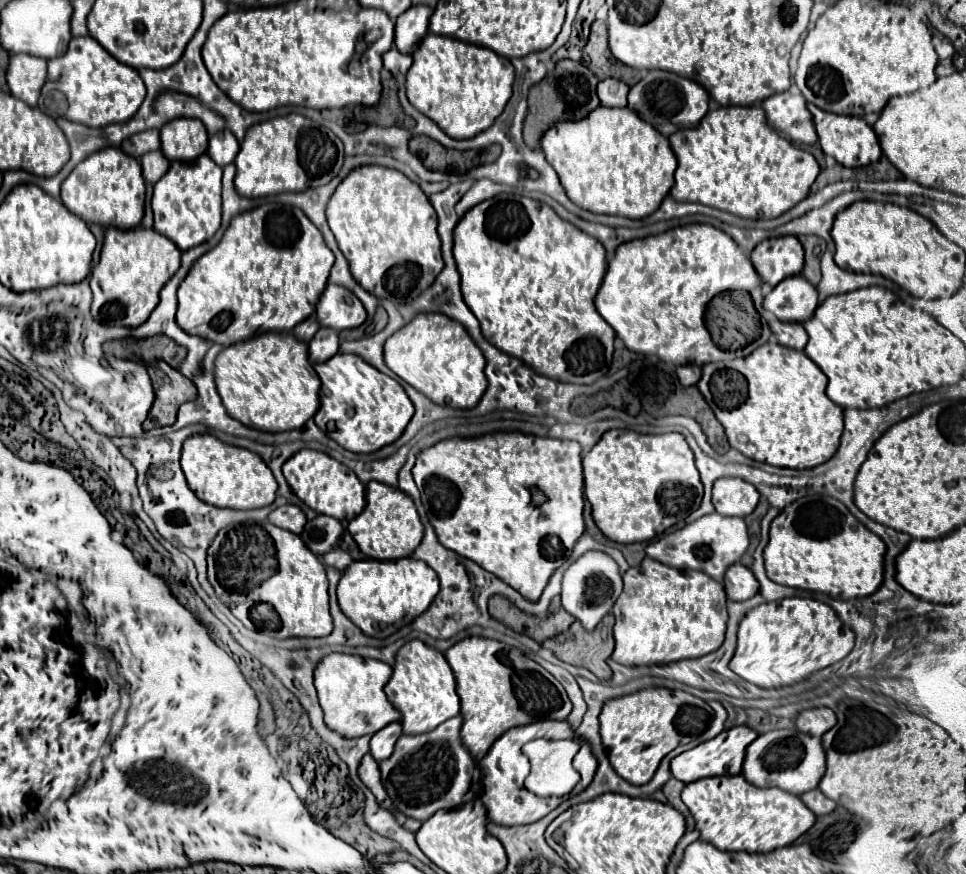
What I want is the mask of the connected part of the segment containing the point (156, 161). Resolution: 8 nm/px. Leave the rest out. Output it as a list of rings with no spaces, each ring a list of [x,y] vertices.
[[[146,153],[142,159],[140,159],[140,165],[142,165],[142,175],[148,183],[156,183],[170,167],[170,161],[160,153]]]

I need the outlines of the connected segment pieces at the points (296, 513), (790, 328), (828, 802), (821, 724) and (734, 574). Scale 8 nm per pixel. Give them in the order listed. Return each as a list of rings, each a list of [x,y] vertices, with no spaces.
[[[284,505],[284,507],[278,507],[270,513],[270,523],[274,523],[276,527],[280,529],[286,529],[286,531],[292,531],[292,533],[300,533],[306,525],[306,515],[302,513],[300,507],[296,505]]]
[[[772,319],[770,329],[776,335],[778,343],[784,345],[784,347],[802,351],[806,347],[806,343],[808,343],[808,335],[806,335],[806,331],[804,331],[804,327],[800,323],[786,323],[786,321]]]
[[[812,789],[812,791],[804,793],[804,795],[800,795],[800,799],[802,799],[802,801],[808,805],[808,809],[812,809],[818,817],[832,813],[834,807],[836,807],[836,803],[834,803],[832,799],[828,799],[820,789]]]
[[[816,707],[816,709],[806,709],[796,717],[796,727],[802,733],[812,733],[816,737],[824,735],[828,729],[836,725],[836,715],[830,707]]]
[[[736,563],[726,571],[724,589],[728,593],[728,599],[746,601],[758,593],[758,581],[748,567]]]

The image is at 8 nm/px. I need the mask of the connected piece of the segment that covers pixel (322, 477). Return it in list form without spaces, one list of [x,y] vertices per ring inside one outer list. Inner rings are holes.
[[[302,449],[300,453],[296,453],[296,457],[290,457],[284,463],[284,477],[286,477],[288,485],[292,487],[294,495],[300,497],[316,513],[330,515],[340,521],[344,521],[344,519],[352,521],[364,509],[366,487],[362,485],[362,481],[354,475],[352,469],[348,469],[346,465],[328,457],[326,453]]]

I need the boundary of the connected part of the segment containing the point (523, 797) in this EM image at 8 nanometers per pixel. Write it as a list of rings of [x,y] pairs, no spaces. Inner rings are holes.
[[[536,721],[526,727],[514,727],[514,729],[506,731],[500,739],[496,739],[494,745],[490,747],[490,751],[486,753],[486,757],[480,761],[480,769],[482,769],[480,801],[484,803],[490,821],[494,821],[498,825],[526,825],[526,823],[534,823],[534,821],[542,819],[556,805],[560,805],[562,799],[556,799],[556,797],[542,799],[524,787],[524,779],[530,773],[530,762],[526,756],[522,756],[522,745],[532,739],[538,739],[538,737],[544,737],[550,741],[568,739],[568,737],[574,737],[574,731],[570,729],[568,721]]]

